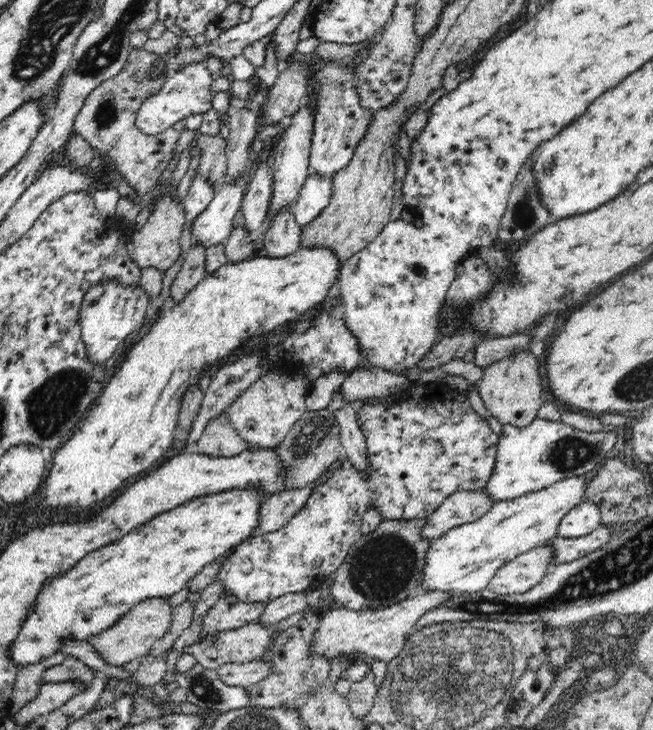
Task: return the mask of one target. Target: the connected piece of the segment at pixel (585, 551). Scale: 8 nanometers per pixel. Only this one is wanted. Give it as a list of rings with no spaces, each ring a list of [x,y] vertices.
[[[600,524],[590,534],[578,538],[554,537],[549,544],[554,551],[554,565],[565,564],[583,558],[614,538],[611,526]]]

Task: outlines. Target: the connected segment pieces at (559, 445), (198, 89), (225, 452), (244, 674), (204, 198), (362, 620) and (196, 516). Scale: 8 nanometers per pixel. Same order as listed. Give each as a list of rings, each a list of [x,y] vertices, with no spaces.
[[[538,418],[526,428],[506,424],[498,440],[496,465],[484,490],[495,503],[538,492],[568,478],[590,476],[621,447],[616,432],[608,430],[580,432],[561,421]]]
[[[206,61],[192,64],[183,71],[172,72],[166,78],[164,86],[157,90],[157,93],[148,95],[139,106],[135,114],[136,126],[148,135],[156,135],[168,130],[190,114],[205,113],[211,108],[212,94],[210,87],[215,76],[212,76],[206,69]]]
[[[222,413],[208,422],[204,434],[192,450],[208,457],[227,458],[241,454],[247,445],[247,441],[234,429],[227,414]]]
[[[261,659],[246,663],[228,663],[223,664],[215,671],[222,679],[224,684],[228,686],[240,686],[242,688],[250,688],[257,682],[264,680],[271,673],[271,662]]]
[[[196,172],[194,180],[192,180],[192,186],[183,198],[185,226],[191,228],[192,224],[198,219],[198,214],[202,214],[214,198],[215,192],[216,188],[213,188],[199,172]]]
[[[437,590],[417,591],[410,598],[398,604],[381,609],[352,610],[346,607],[326,611],[319,618],[319,625],[313,634],[309,650],[315,656],[321,656],[331,663],[334,658],[345,659],[348,654],[361,653],[363,659],[378,659],[389,663],[400,654],[406,639],[412,633],[418,619],[430,609],[441,605],[450,592]]]
[[[258,488],[226,490],[226,492],[192,498],[190,502],[182,503],[172,510],[152,517],[102,549],[90,552],[70,570],[66,570],[64,574],[58,574],[56,578],[50,578],[42,586],[42,590],[38,590],[38,596],[34,598],[18,630],[18,636],[8,648],[10,659],[18,668],[33,665],[40,659],[48,658],[61,651],[61,641],[66,637],[87,641],[91,634],[109,629],[139,602],[176,594],[185,588],[185,584],[198,572],[230,553],[247,538],[252,537],[252,532],[260,524],[258,521],[260,506],[266,498],[268,497],[265,497],[265,492]]]

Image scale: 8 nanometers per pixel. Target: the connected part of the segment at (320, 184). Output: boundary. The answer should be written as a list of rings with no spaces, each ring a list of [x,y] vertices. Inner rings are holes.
[[[312,174],[306,177],[293,207],[297,224],[303,227],[318,218],[332,196],[332,179]]]

